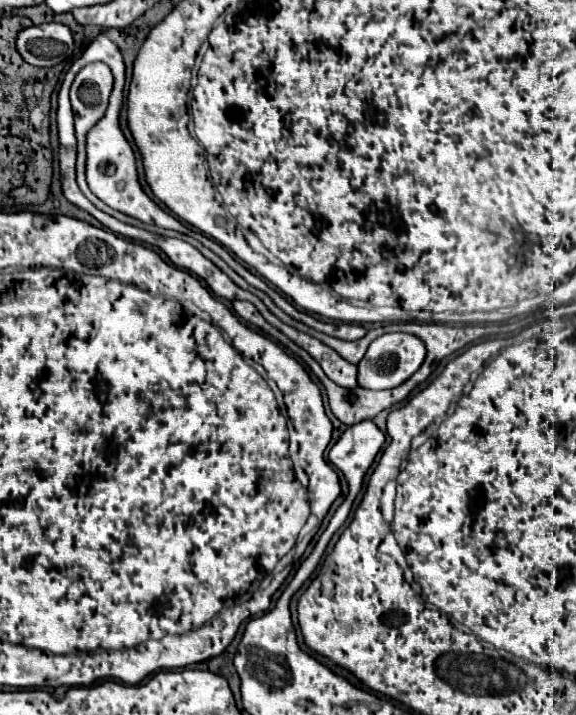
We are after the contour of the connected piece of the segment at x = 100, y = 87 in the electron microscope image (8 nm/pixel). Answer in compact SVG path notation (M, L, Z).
M95 62L85 66L73 86L71 86L71 104L75 112L77 142L85 142L87 132L105 116L109 96L113 90L113 74L109 66Z

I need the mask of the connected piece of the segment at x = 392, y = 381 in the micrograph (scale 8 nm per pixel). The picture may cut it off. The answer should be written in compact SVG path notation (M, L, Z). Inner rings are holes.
M405 332L383 334L371 342L371 346L367 348L367 354L357 364L359 366L357 382L359 382L359 386L369 388L369 390L395 388L395 386L403 384L407 378L411 378L419 370L423 360L425 360L425 344L417 336L405 334Z

